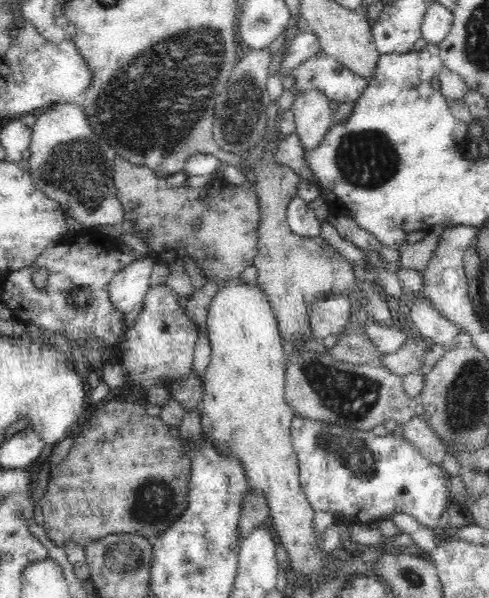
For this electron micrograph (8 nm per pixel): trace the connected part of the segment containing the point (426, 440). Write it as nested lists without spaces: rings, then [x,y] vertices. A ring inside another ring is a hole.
[[[423,416],[411,417],[403,428],[403,438],[409,440],[409,443],[416,444],[421,456],[439,466],[445,459],[447,451],[442,439],[426,423]]]

